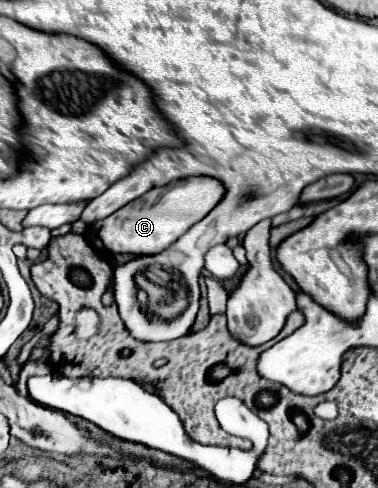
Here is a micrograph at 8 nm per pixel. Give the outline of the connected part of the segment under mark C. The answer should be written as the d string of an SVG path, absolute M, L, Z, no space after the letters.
M188 177L172 181L166 187L156 187L150 193L130 201L100 223L90 225L88 239L98 239L102 249L108 253L156 255L176 243L194 223L198 223L222 199L222 193L222 183L212 177Z

